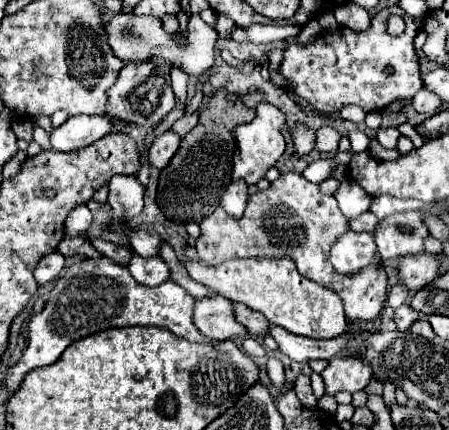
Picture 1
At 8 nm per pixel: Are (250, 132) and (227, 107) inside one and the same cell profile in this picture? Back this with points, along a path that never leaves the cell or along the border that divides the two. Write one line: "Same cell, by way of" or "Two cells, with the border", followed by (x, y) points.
Two cells, with the border (233, 182), (233, 156), (237, 151), (234, 130), (239, 125), (250, 123), (255, 119), (256, 112), (254, 109)

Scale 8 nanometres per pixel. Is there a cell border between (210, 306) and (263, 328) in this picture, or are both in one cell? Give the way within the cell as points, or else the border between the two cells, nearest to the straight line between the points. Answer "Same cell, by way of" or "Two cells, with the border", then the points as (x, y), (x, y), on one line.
Two cells, with the border (234, 303), (235, 317), (237, 318), (237, 321), (239, 321), (240, 324), (243, 324), (247, 328), (248, 336)

